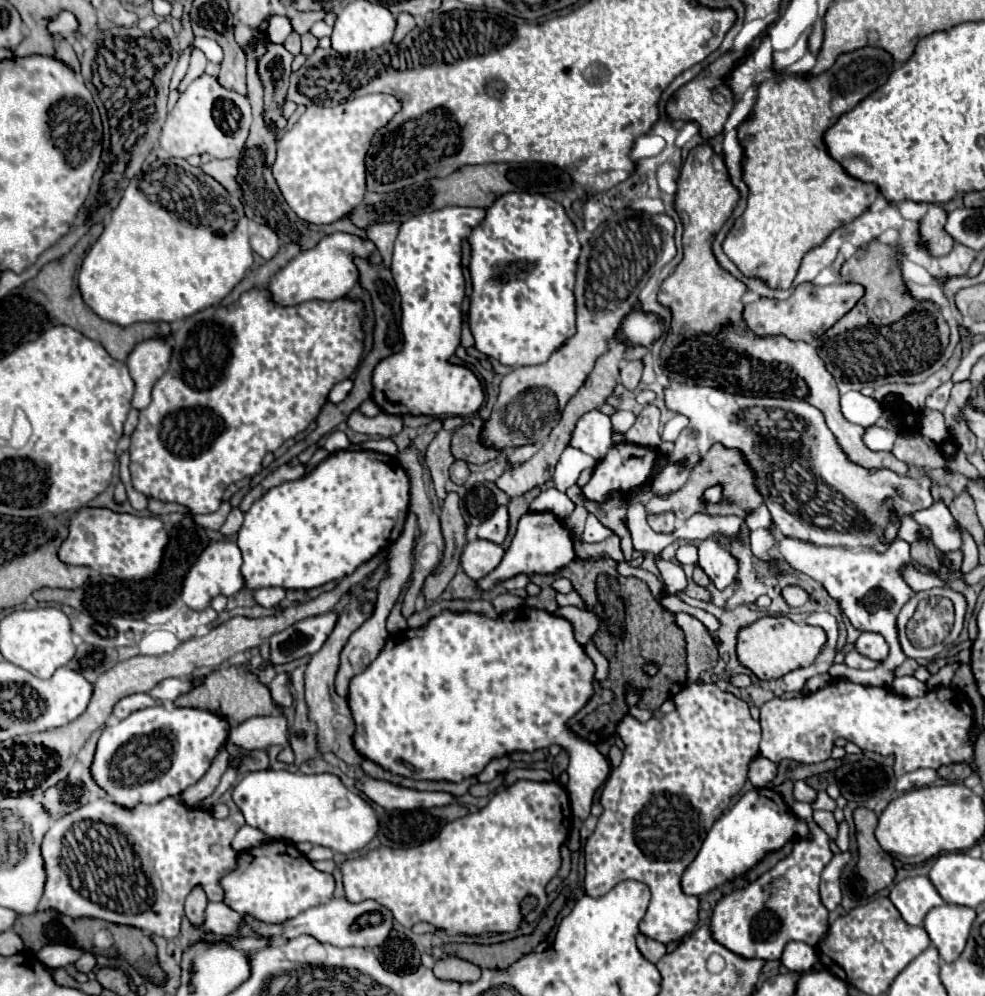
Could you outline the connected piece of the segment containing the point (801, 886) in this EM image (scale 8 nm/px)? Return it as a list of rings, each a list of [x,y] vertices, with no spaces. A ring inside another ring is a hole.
[[[795,802],[793,814],[809,826],[809,838],[797,838],[789,856],[779,860],[769,872],[761,874],[749,886],[723,896],[713,910],[713,938],[745,958],[779,960],[789,942],[797,940],[815,948],[829,930],[829,912],[819,898],[821,872],[833,858],[829,836],[813,820],[811,804]]]

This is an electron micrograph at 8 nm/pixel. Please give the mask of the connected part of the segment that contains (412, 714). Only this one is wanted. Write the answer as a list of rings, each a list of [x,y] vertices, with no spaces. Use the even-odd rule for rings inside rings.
[[[519,606],[513,608],[509,612],[499,614],[497,618],[487,618],[483,614],[475,614],[475,612],[449,612],[443,610],[439,616],[429,618],[429,622],[421,628],[407,628],[407,630],[399,630],[389,634],[383,650],[379,652],[379,656],[357,676],[351,678],[349,682],[349,694],[347,694],[347,704],[351,710],[351,716],[355,720],[357,732],[353,734],[353,746],[355,750],[379,764],[381,768],[405,776],[405,778],[413,778],[413,780],[447,780],[447,782],[461,782],[463,778],[471,778],[483,772],[483,768],[499,756],[511,754],[511,752],[535,752],[543,746],[551,746],[553,744],[561,744],[567,754],[569,754],[569,782],[567,782],[567,792],[571,798],[571,808],[573,814],[581,820],[585,820],[589,816],[591,810],[591,800],[593,800],[593,792],[605,782],[605,778],[609,776],[609,762],[605,760],[605,756],[601,756],[601,752],[587,740],[575,736],[569,728],[567,728],[567,720],[573,718],[593,696],[593,682],[595,682],[595,664],[593,660],[585,654],[585,648],[577,642],[575,638],[575,630],[571,626],[569,620],[557,616],[557,614],[549,614],[545,610],[537,610],[537,608],[529,608],[529,606]]]

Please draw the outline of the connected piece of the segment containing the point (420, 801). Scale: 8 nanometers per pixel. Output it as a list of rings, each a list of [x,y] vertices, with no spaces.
[[[365,776],[357,782],[357,790],[365,792],[375,804],[387,810],[417,810],[417,808],[435,808],[455,802],[455,796],[449,792],[419,792],[401,788],[383,780],[373,780]]]

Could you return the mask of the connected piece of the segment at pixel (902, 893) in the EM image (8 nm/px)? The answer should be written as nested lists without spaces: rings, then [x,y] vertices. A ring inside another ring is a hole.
[[[927,876],[901,880],[893,886],[889,898],[901,912],[903,920],[911,926],[919,926],[931,908],[943,904],[943,898],[935,890],[935,886],[931,886],[931,880]]]

